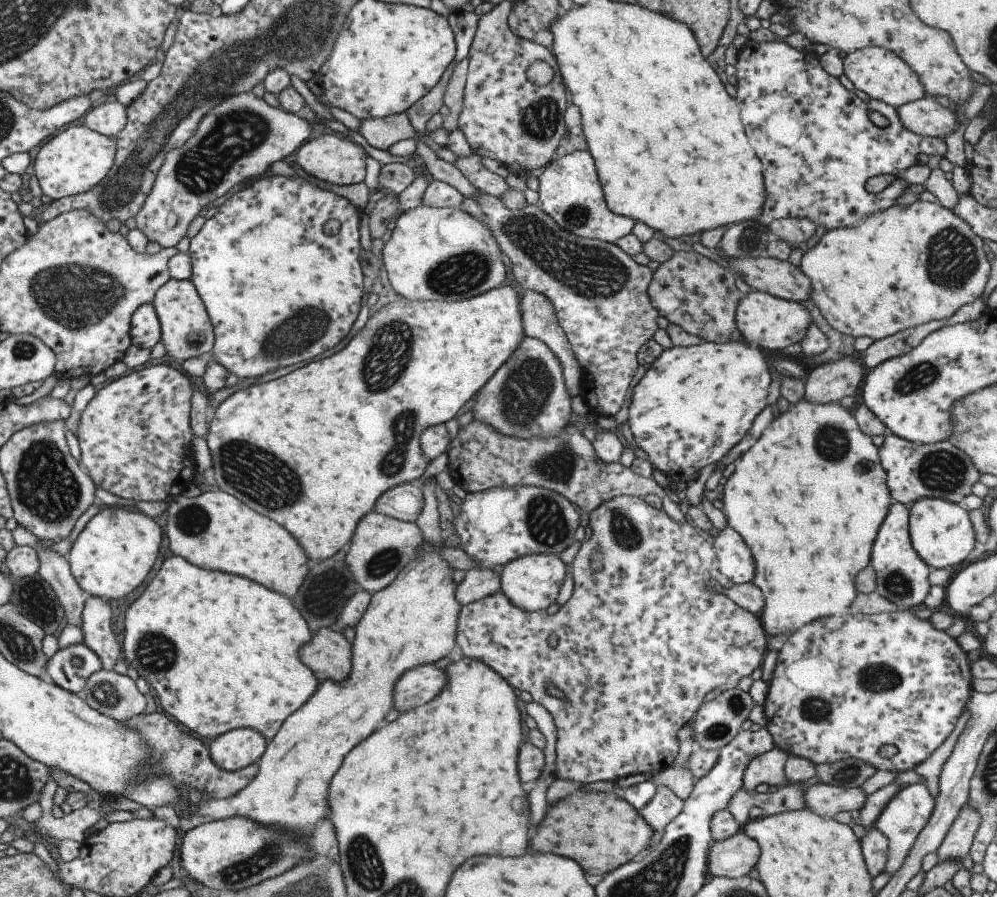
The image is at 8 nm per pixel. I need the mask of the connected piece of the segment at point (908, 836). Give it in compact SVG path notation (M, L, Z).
M923 782L902 786L893 796L891 796L887 804L883 806L883 810L879 812L879 816L877 816L874 826L881 834L885 834L889 848L889 856L885 858L885 870L882 870L882 872L891 876L899 870L899 866L901 866L901 862L905 860L909 848L913 846L913 842L915 842L917 835L923 830L923 826L927 824L927 820L929 820L929 816L931 816L934 806L935 799L929 794Z

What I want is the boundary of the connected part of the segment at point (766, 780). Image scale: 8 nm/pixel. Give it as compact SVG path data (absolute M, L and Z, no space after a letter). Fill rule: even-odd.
M774 746L761 756L753 758L749 762L747 770L743 772L742 785L745 791L751 794L751 792L755 792L755 787L759 784L777 787L791 784L792 781L787 780L783 774L784 762L787 757L786 752Z

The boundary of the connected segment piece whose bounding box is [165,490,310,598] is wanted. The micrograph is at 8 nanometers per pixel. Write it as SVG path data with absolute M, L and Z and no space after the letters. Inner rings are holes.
M209 490L195 498L177 495L168 504L165 531L173 555L179 555L199 568L255 580L287 598L301 586L310 563L297 546L297 540L273 520L249 510L223 491Z

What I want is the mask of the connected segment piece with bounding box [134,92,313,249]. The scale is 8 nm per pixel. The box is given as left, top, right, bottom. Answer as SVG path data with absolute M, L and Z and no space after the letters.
M253 92L222 98L199 120L185 144L165 154L151 190L134 216L135 228L145 234L147 242L157 242L160 249L174 247L186 236L189 223L213 200L249 178L265 175L273 162L283 160L307 142L312 125L303 116L267 106Z

